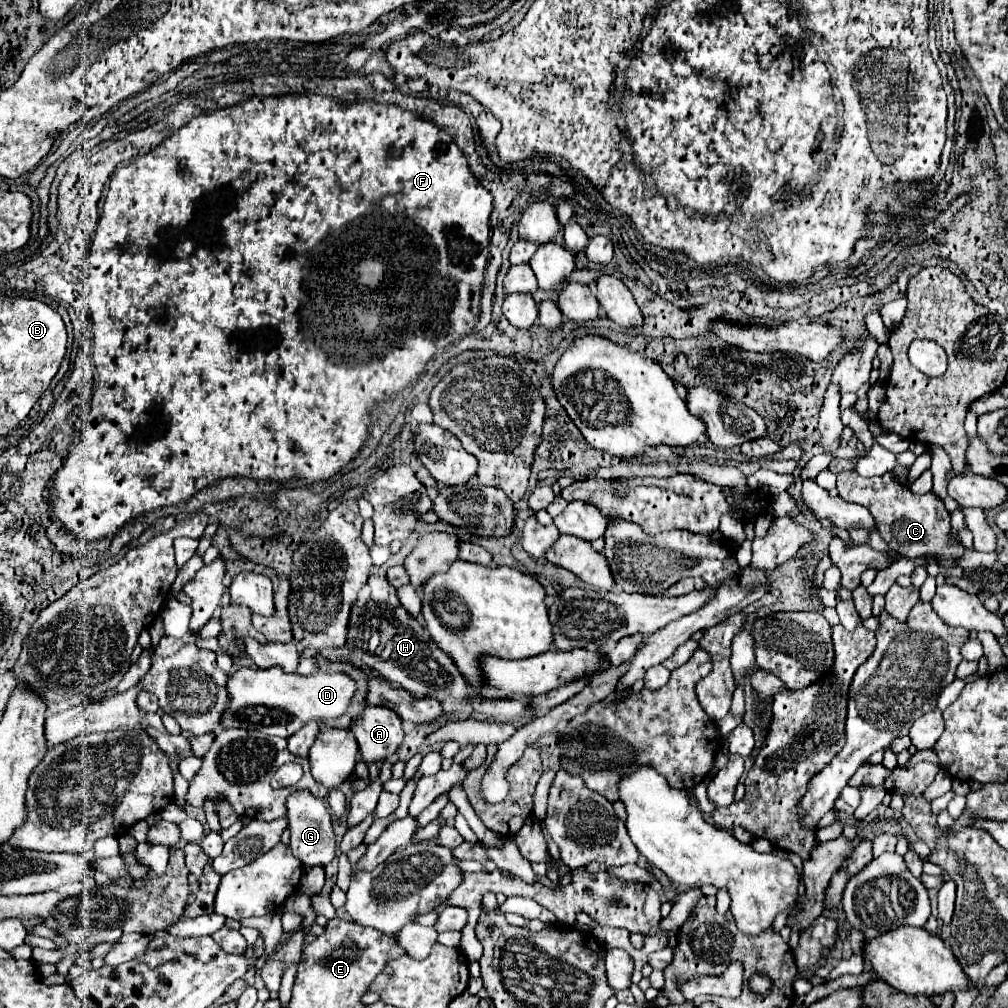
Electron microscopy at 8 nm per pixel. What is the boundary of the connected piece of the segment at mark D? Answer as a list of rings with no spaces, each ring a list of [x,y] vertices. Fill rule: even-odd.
[[[240,667],[228,681],[226,691],[230,695],[230,705],[222,713],[222,727],[258,729],[266,735],[276,735],[288,739],[298,731],[308,719],[336,719],[340,717],[354,695],[354,681],[346,673],[314,673],[308,677],[296,673],[284,673],[280,667]]]

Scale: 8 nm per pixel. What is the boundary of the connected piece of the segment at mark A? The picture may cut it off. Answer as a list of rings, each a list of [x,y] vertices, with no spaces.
[[[368,705],[350,729],[358,741],[360,757],[366,763],[384,761],[394,755],[404,739],[400,717],[388,707]]]

